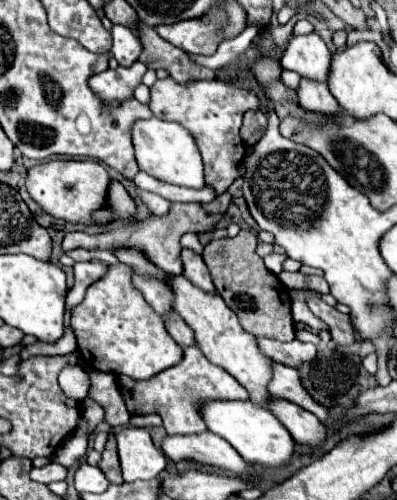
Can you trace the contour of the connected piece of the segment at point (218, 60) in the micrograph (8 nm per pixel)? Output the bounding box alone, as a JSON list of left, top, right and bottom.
[192,25,260,71]

